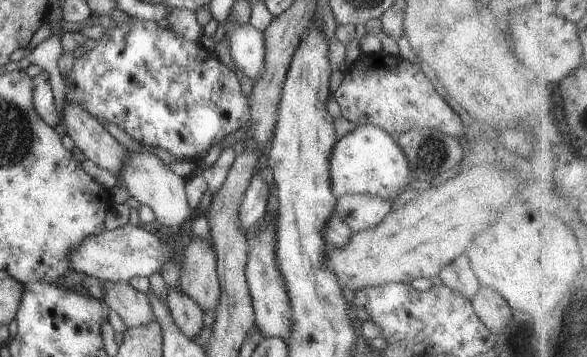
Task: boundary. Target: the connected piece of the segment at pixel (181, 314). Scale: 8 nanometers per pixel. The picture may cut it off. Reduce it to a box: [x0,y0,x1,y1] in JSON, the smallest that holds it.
[166,285,204,340]

